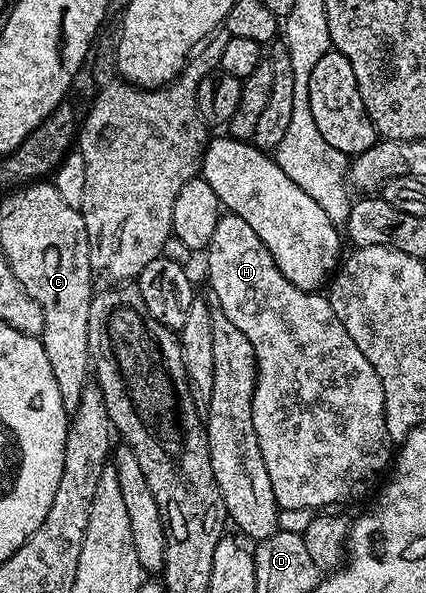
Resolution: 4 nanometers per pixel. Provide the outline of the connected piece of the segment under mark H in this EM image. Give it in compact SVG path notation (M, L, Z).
M232 214L222 215L221 220L215 226L215 234L211 234L211 242L207 249L209 255L209 284L213 287L213 296L217 299L216 307L243 334L247 334L247 342L255 352L257 359L257 381L253 391L253 421L255 422L255 434L259 438L259 450L263 454L263 466L267 466L267 478L271 478L271 490L275 490L278 509L303 510L312 508L314 510L325 510L328 504L341 504L344 500L357 500L360 496L368 497L374 491L373 483L381 471L384 473L391 464L391 441L387 434L387 422L385 421L385 399L383 398L383 386L379 382L379 374L363 358L363 350L351 342L351 334L339 322L335 310L330 306L328 299L320 291L305 292L299 286L287 282L283 274L275 266L267 246L259 242L259 234L243 222L243 218Z

